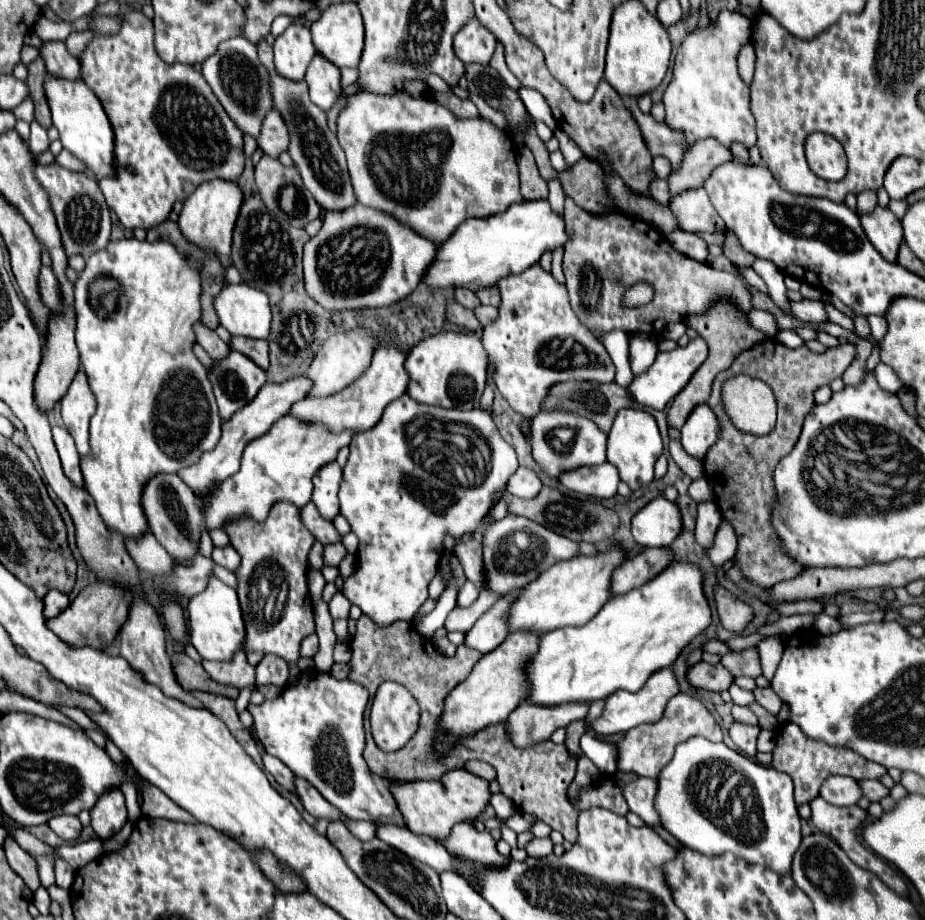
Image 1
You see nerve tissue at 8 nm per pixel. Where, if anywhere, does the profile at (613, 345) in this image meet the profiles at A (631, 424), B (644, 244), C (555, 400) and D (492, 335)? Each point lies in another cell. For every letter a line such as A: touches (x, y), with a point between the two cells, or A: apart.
A: apart
B: touches (614, 330)
C: touches (619, 384)
D: touches (610, 357)

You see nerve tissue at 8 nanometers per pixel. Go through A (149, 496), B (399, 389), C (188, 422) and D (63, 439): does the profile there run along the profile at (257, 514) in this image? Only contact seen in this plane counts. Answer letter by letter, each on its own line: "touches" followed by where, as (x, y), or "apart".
A: touches (201, 514)
B: touches (320, 425)
C: apart
D: apart

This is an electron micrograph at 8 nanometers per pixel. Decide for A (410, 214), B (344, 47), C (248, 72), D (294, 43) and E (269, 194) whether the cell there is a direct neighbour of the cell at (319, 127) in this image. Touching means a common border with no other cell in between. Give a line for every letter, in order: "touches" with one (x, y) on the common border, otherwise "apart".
A: touches (346, 167)
B: apart
C: touches (268, 73)
D: touches (279, 74)
E: touches (299, 173)

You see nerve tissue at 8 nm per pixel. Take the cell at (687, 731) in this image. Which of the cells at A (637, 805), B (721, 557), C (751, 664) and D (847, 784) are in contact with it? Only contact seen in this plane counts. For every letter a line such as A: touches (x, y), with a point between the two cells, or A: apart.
A: touches (648, 776)
B: apart
C: apart
D: apart

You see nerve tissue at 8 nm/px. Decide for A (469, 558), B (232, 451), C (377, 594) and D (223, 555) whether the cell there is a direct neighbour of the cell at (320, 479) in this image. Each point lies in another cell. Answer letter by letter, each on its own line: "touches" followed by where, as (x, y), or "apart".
A: apart
B: apart
C: touches (339, 489)
D: apart

